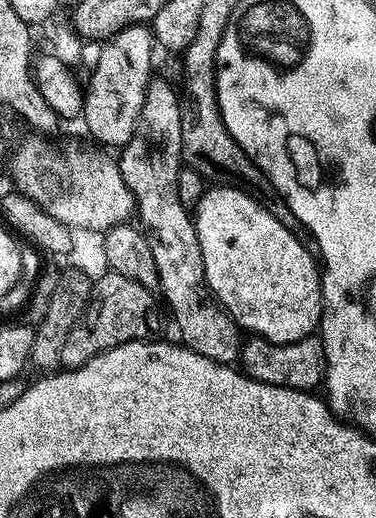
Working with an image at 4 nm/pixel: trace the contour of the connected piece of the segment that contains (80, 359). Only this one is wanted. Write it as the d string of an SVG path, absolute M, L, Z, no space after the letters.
M110 269L105 273L106 275L95 279L89 292L89 303L81 314L81 320L75 325L75 329L71 329L71 333L67 333L67 341L63 345L63 357L61 358L62 368L76 369L82 367L87 361L91 361L96 355L115 349L119 345L149 341L160 336L157 334L161 331L163 307L158 296L152 290L145 288L139 281L132 280L131 277L121 276L117 271Z

